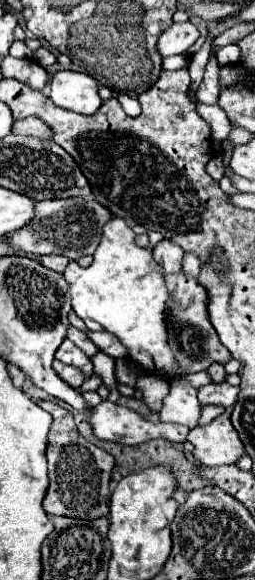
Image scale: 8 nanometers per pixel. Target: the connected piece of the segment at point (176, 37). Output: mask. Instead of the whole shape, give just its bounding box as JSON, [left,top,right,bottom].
[157,23,199,57]

